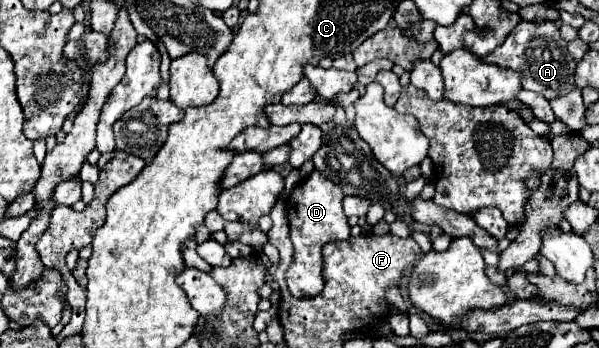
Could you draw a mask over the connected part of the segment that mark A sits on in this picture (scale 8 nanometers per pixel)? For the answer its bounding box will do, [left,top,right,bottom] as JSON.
[481,20,577,100]

